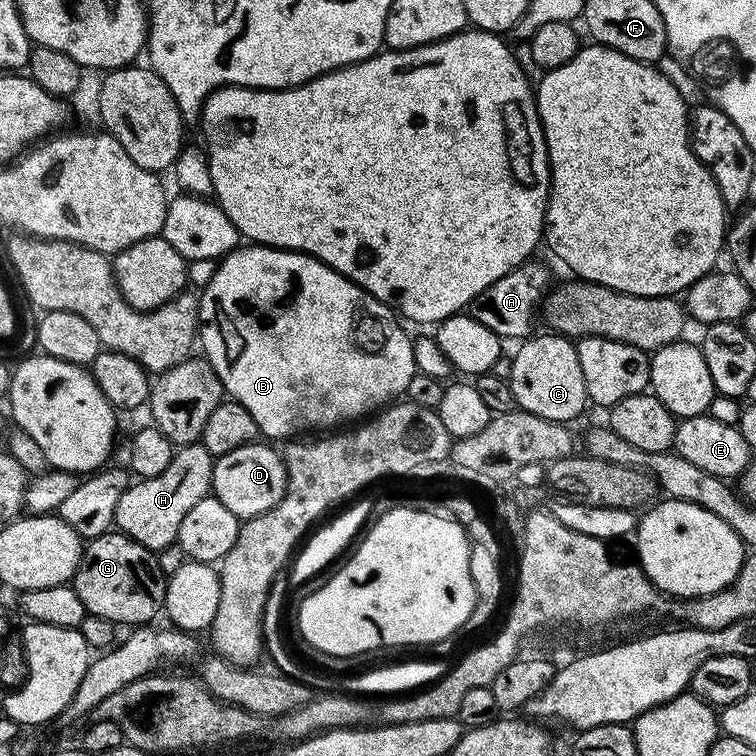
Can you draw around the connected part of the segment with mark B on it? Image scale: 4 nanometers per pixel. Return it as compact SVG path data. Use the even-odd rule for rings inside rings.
M267 246L238 247L233 247L215 265L217 268L213 270L212 277L209 278L208 285L204 288L204 293L202 291L199 293L200 323L198 325L198 344L199 347L204 347L205 353L203 352L203 355L206 357L208 365L214 370L214 374L218 374L225 393L231 399L237 400L242 406L246 406L246 410L250 410L250 418L254 418L254 422L265 437L273 436L273 438L268 438L273 441L280 439L280 441L283 441L285 438L307 433L304 432L307 428L328 428L324 430L332 430L335 429L332 428L335 424L340 424L343 420L352 420L348 422L359 421L361 418L391 405L397 398L405 395L410 378L414 378L418 373L414 350L412 349L414 340L411 335L408 337L404 333L403 326L405 327L405 325L401 323L393 309L386 304L377 303L375 305L376 317L373 318L372 324L368 324L363 328L364 308L360 303L366 300L365 293L355 282L346 279L340 272L335 272L329 264L324 264L321 260L315 260L313 256L307 256L305 252L289 252L282 248L270 248Z

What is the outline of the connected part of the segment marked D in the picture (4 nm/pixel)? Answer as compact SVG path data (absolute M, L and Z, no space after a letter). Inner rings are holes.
M260 443L238 446L238 450L230 450L230 454L215 457L212 466L211 495L216 496L218 502L222 502L222 506L242 522L278 506L288 485L283 455L277 449L275 452L271 443Z

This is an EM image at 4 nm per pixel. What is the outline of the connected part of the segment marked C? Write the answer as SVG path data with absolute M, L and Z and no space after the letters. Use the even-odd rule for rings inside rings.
M533 334L519 345L520 348L512 356L513 369L506 381L507 387L512 387L512 396L516 399L515 407L521 412L538 414L538 418L546 418L550 422L559 424L568 424L572 419L583 410L589 407L590 401L586 382L582 378L582 365L578 363L578 350L575 343L567 336L559 334L547 334L548 336L539 336Z

